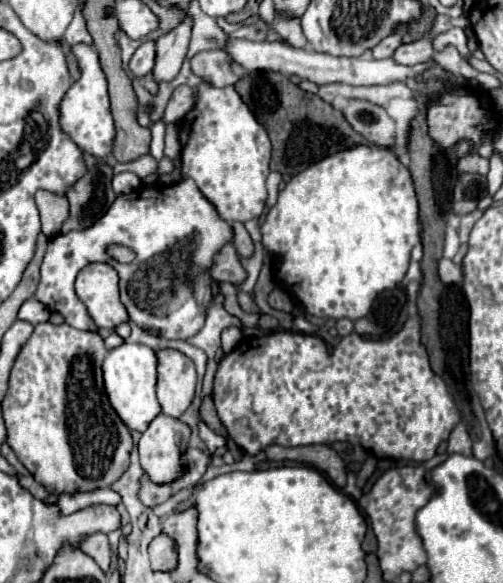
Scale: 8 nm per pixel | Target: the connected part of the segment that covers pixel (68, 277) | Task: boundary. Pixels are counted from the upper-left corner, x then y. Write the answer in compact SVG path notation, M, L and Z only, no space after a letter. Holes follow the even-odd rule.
M183 178L175 186L143 186L131 194L121 194L113 202L113 206L107 210L107 214L97 220L97 224L85 228L85 230L73 230L69 234L59 234L49 240L49 248L45 254L45 260L41 264L41 282L35 292L35 298L45 304L49 310L59 312L65 322L77 330L97 331L98 328L89 317L83 302L77 298L73 282L81 268L85 268L91 262L107 262L119 272L119 286L121 286L121 300L125 302L125 308L129 312L129 318L149 332L155 332L163 338L181 338L187 340L195 336L203 324L209 310L209 304L213 300L211 284L213 278L209 274L213 266L213 256L233 240L233 228L229 222L225 222L215 206L201 194L197 184L191 178ZM109 244L127 246L135 252L135 260L129 264L119 264L107 254Z

